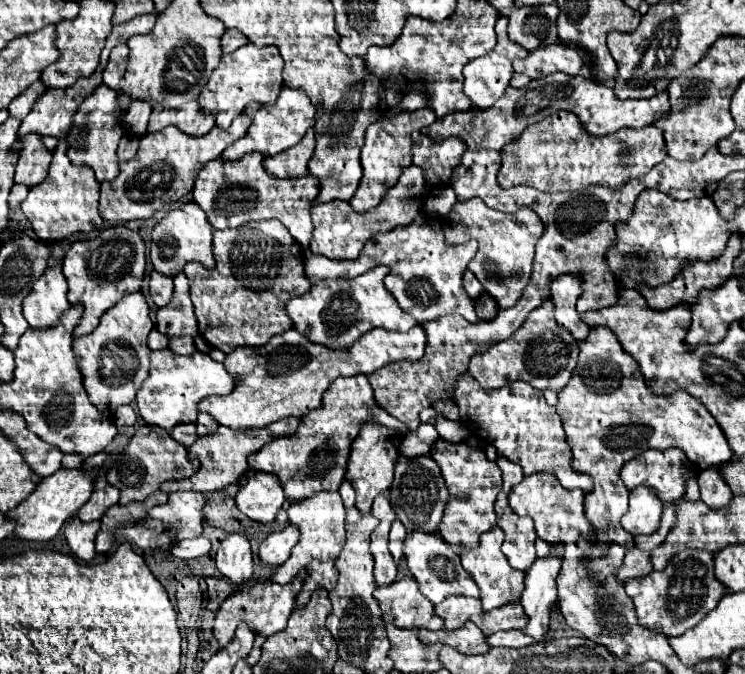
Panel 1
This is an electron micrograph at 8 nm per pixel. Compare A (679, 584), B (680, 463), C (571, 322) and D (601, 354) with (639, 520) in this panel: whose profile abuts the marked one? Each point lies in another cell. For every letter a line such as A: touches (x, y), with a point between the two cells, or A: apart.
A: apart
B: touches (651, 489)
C: apart
D: touches (622, 516)

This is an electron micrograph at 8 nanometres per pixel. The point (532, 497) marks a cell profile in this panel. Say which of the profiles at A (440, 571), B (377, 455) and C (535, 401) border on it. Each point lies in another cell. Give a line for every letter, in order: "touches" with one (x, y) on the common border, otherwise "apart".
A: apart
B: apart
C: touches (558, 481)

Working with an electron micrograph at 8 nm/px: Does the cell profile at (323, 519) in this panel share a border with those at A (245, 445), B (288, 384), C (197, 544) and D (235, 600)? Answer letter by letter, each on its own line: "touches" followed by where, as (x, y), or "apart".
A: apart
B: apart
C: apart
D: touches (291, 582)

